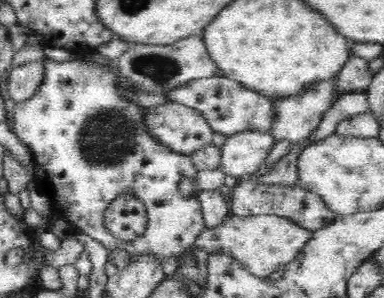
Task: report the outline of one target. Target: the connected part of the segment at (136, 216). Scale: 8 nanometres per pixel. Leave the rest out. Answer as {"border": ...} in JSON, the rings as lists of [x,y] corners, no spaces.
{"border":[[[128,189],[117,194],[105,209],[105,226],[116,237],[132,240],[147,229],[146,204]]]}

